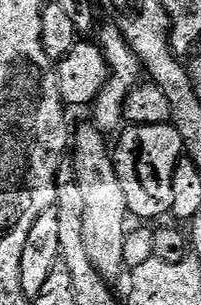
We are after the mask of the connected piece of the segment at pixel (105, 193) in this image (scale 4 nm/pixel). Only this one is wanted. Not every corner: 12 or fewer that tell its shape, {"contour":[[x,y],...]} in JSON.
{"contour":[[105,132],[72,139],[82,238],[100,275],[125,268],[129,218]]}

